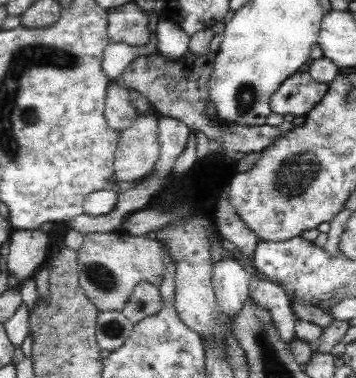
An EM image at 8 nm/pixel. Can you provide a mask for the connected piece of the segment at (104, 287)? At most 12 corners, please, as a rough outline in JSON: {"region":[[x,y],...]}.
{"region":[[91,231],[79,286],[99,312],[123,312],[140,282],[160,288],[161,243]]}

